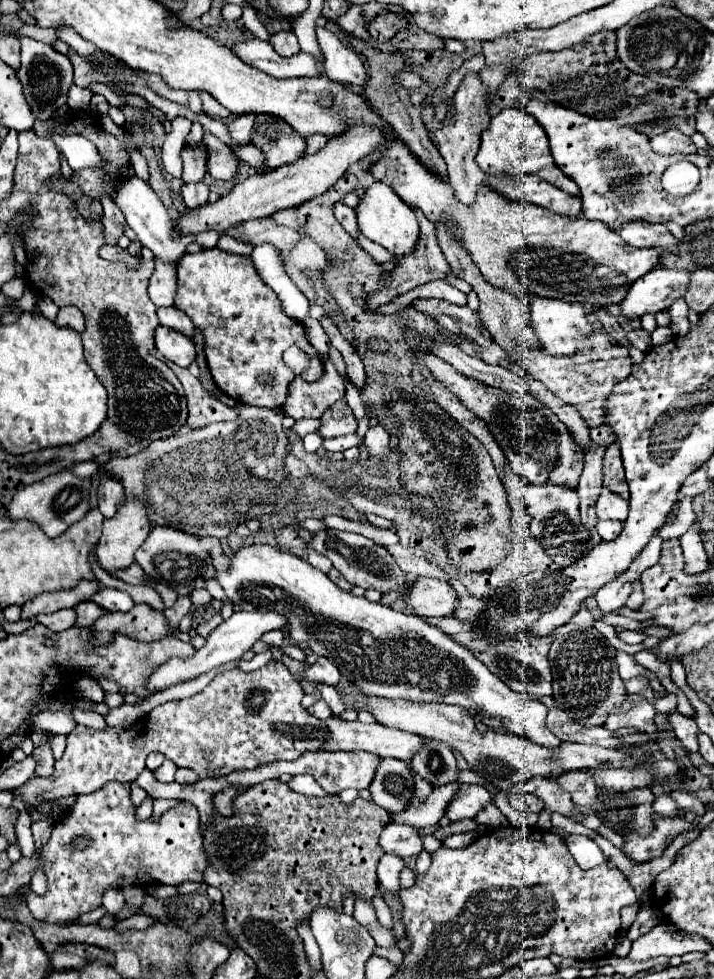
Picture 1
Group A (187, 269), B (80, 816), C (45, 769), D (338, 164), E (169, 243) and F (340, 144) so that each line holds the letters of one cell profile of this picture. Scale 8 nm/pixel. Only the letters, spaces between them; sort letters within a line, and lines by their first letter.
A
B
C
D F
E

